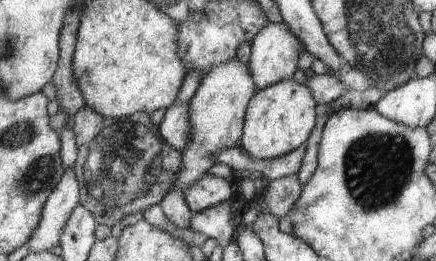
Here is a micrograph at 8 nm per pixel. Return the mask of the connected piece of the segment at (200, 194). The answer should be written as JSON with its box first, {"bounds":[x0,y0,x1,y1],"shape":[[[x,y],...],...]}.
{"bounds":[183,173,233,214],"shape":[[[206,173],[193,186],[187,186],[183,194],[187,206],[195,214],[221,204],[221,202],[230,201],[233,196],[233,188],[225,178]]]}

